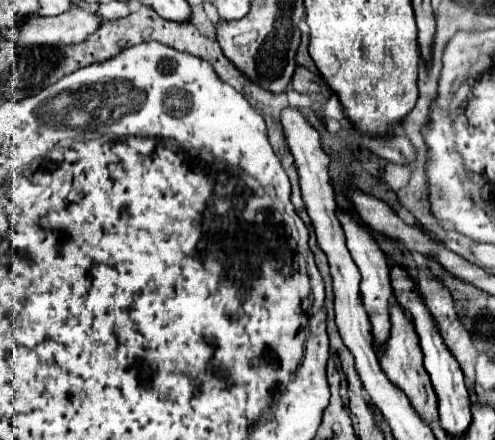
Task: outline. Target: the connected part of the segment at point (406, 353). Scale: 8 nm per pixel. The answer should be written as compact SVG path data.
M398 304L390 306L390 320L392 320L392 330L390 330L390 340L386 342L382 354L380 354L380 366L384 370L384 374L390 378L392 384L396 384L396 388L404 390L404 394L408 396L408 400L412 402L412 408L416 410L416 414L420 414L420 418L424 418L426 424L432 424L438 420L438 398L434 394L434 388L430 384L430 374L424 368L424 356L420 350L420 340L418 334L414 330L414 324L406 318L404 310Z

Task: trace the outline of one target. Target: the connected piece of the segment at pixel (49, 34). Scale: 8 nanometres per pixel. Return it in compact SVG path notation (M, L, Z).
M76 8L52 18L32 18L18 28L18 40L12 40L16 46L30 44L76 44L84 42L88 34L94 34L102 24L102 18L96 12L86 8Z

